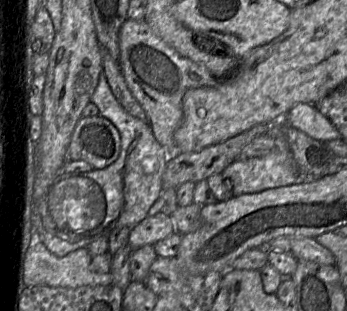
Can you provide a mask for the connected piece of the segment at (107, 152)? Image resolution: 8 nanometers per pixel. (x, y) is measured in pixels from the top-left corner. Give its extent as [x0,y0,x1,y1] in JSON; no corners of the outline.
[67,116,121,169]

